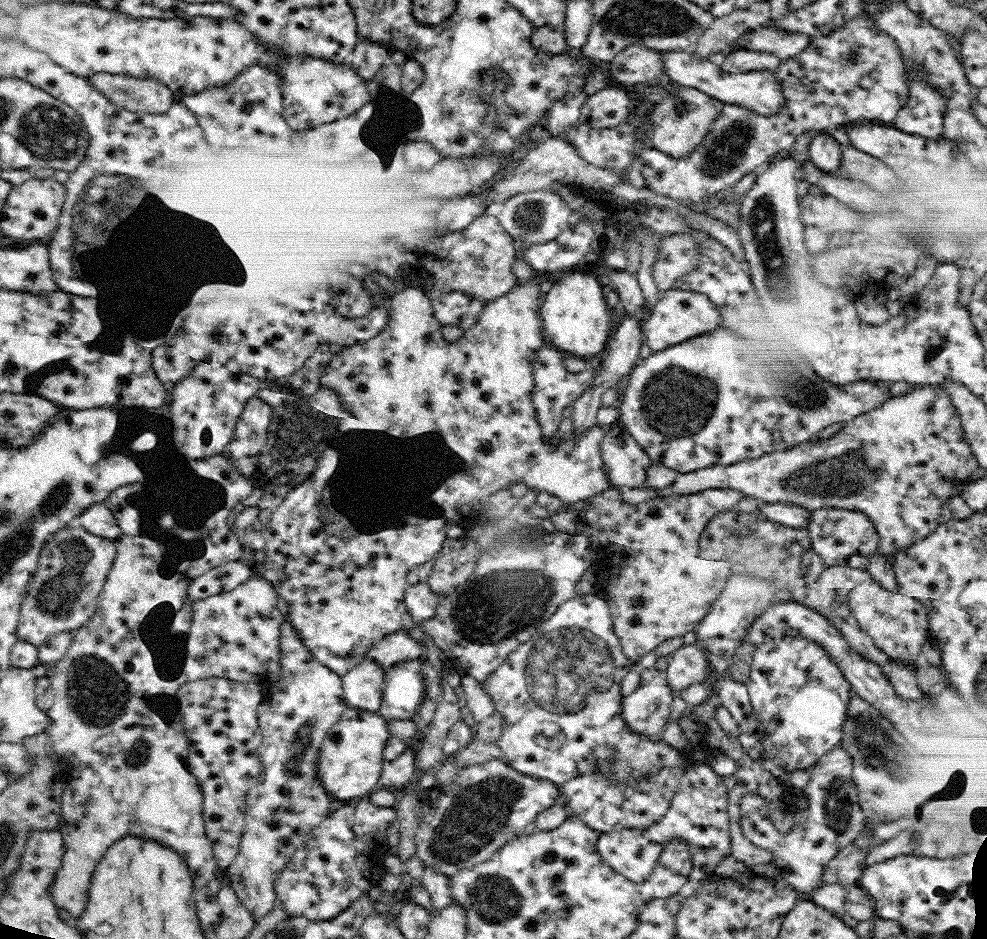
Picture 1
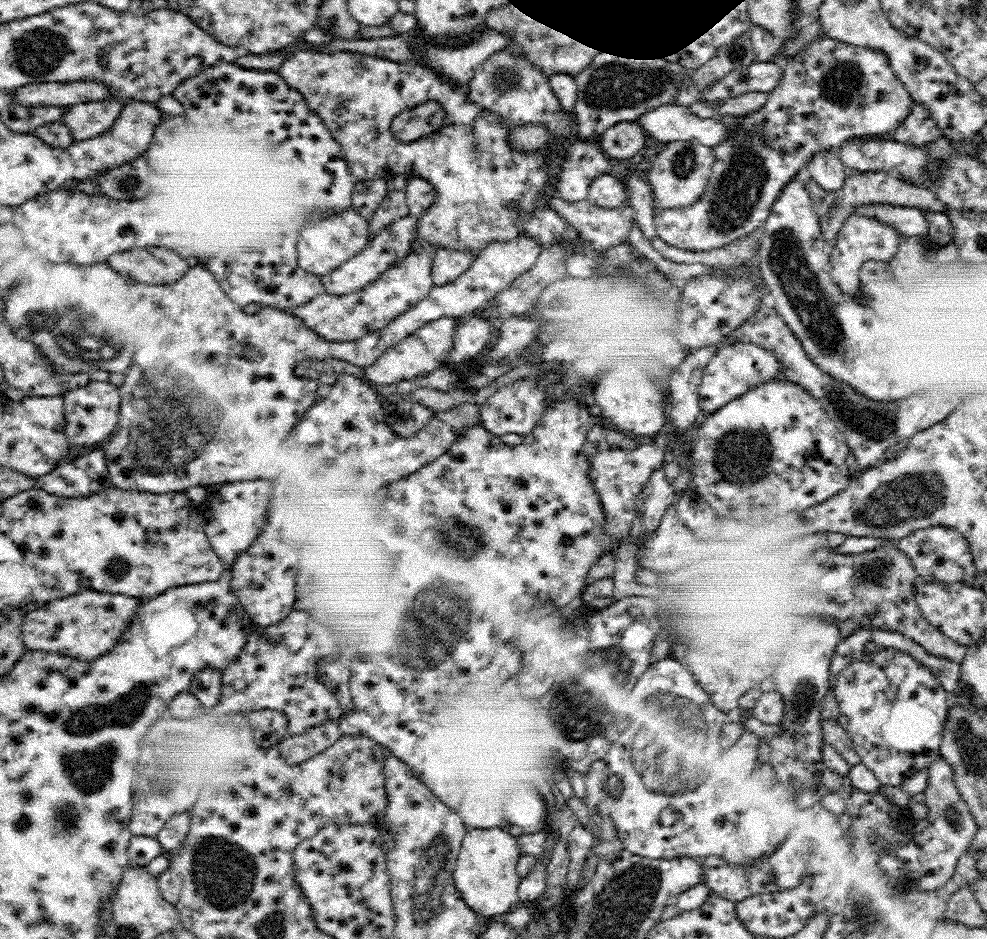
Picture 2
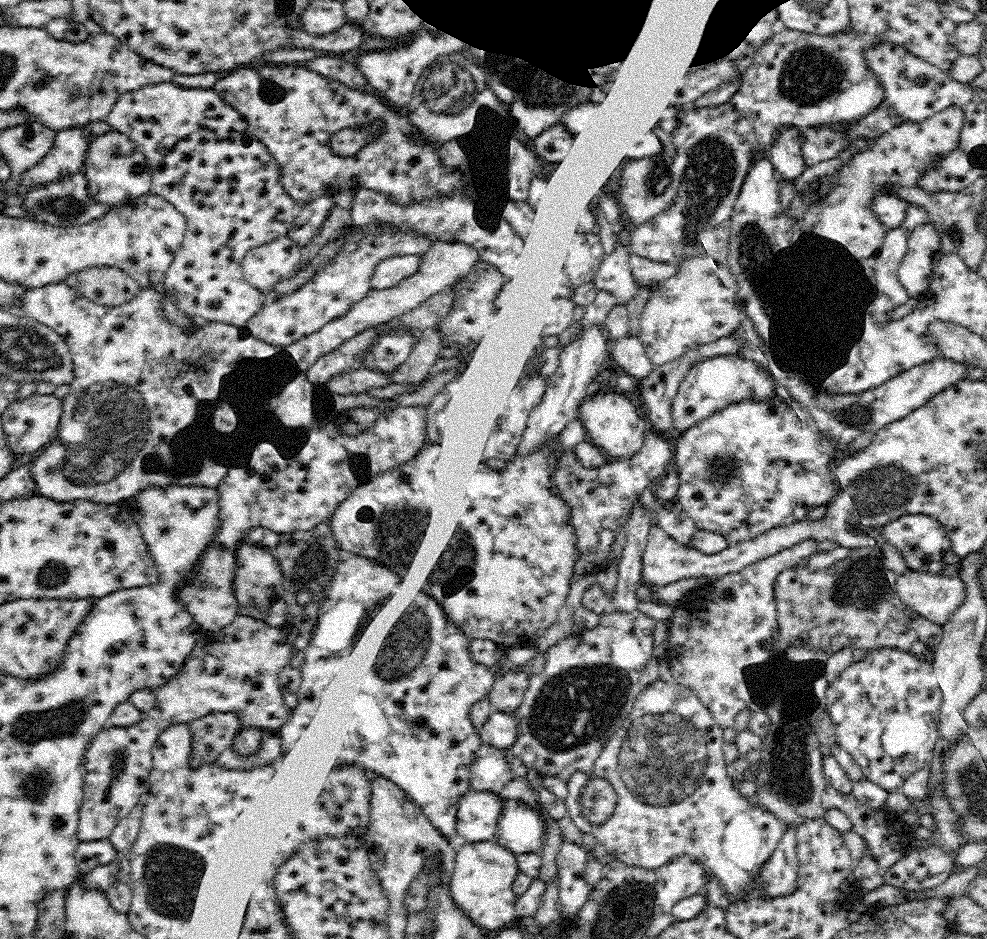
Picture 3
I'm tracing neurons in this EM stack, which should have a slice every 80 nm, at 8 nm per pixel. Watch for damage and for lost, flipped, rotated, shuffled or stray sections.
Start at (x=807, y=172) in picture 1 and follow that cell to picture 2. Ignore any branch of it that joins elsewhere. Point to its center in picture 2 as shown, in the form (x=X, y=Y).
(x=911, y=221)

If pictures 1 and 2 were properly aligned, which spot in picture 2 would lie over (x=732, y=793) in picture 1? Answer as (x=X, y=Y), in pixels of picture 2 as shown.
(x=846, y=820)

